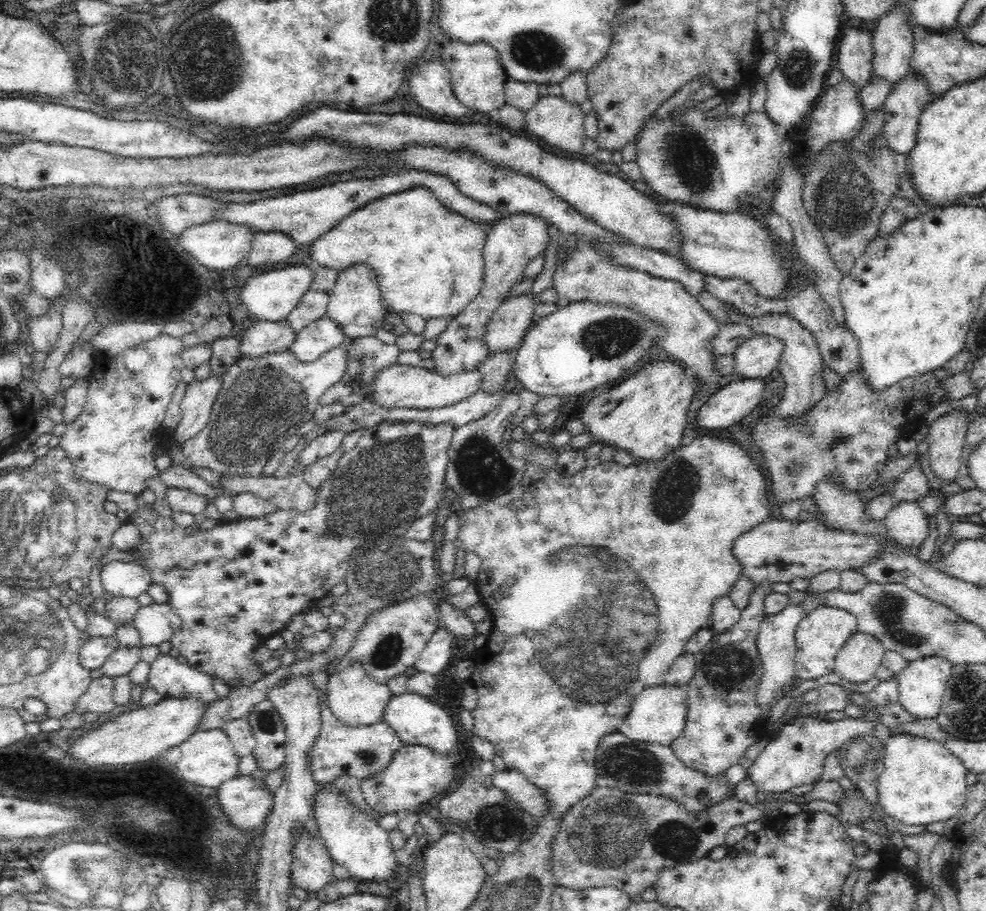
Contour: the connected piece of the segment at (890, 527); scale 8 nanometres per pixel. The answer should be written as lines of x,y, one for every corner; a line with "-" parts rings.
902,501
888,512
882,524
890,540
903,548
918,550
930,534
927,517
915,502

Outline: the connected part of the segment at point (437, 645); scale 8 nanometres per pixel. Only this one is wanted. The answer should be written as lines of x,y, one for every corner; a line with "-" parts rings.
441,626
428,640
423,654
416,660
415,668
420,672
434,675
444,670
450,663
454,635

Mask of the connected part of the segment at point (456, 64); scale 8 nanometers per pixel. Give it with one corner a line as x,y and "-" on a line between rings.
452,41
442,50
442,62
451,75
454,94
462,106
484,113
506,106
505,83
508,76
502,67
498,52
490,47
490,44

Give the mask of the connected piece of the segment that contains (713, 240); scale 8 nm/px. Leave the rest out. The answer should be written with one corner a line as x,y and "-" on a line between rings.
663,200
659,208
674,217
682,233
682,259
686,267
708,276
739,278
748,281
760,296
780,297
789,288
790,264
773,254
773,239
761,215
716,212
712,209
695,209
689,205
671,204

